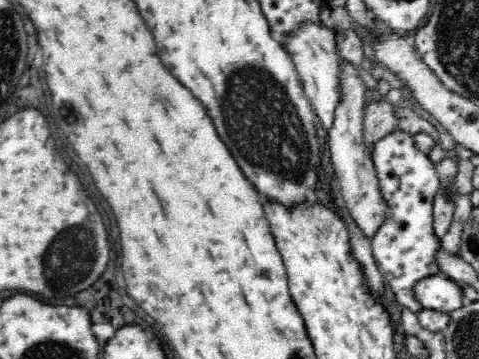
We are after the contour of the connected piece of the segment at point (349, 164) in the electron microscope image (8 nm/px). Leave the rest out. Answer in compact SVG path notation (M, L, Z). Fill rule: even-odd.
M342 62L339 70L339 81L341 81L341 102L335 108L333 126L328 130L328 143L330 148L330 161L337 174L341 193L345 199L345 207L351 215L354 223L363 230L363 235L373 239L383 226L389 215L390 207L381 193L377 170L371 159L372 151L365 147L363 137L364 106L368 96L363 81L360 79L358 70L354 64Z

